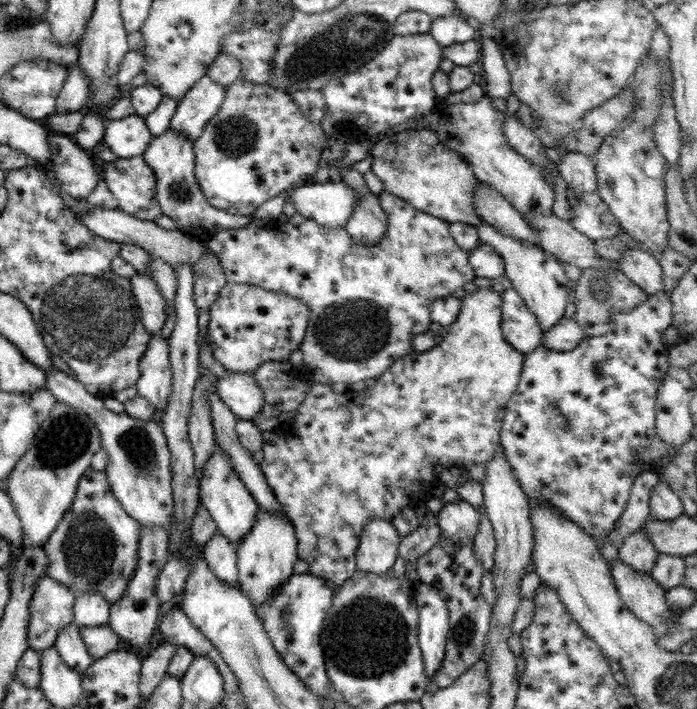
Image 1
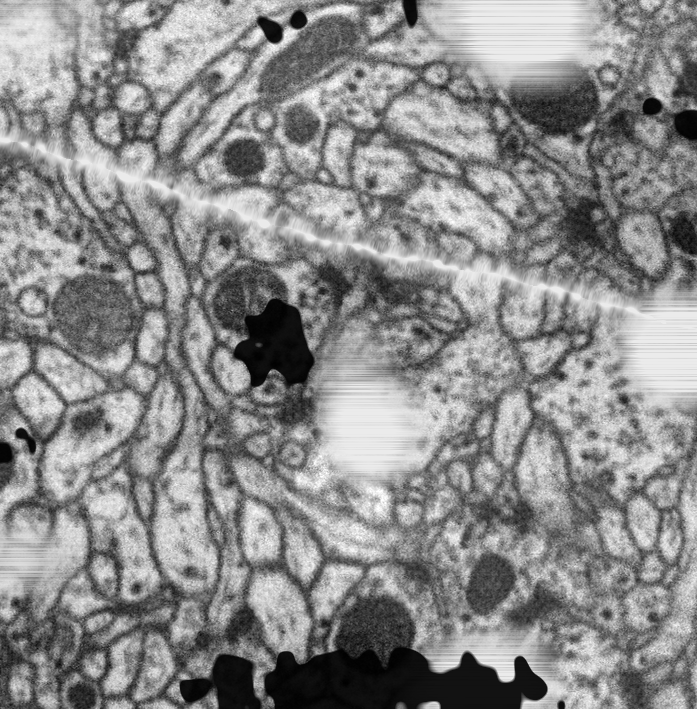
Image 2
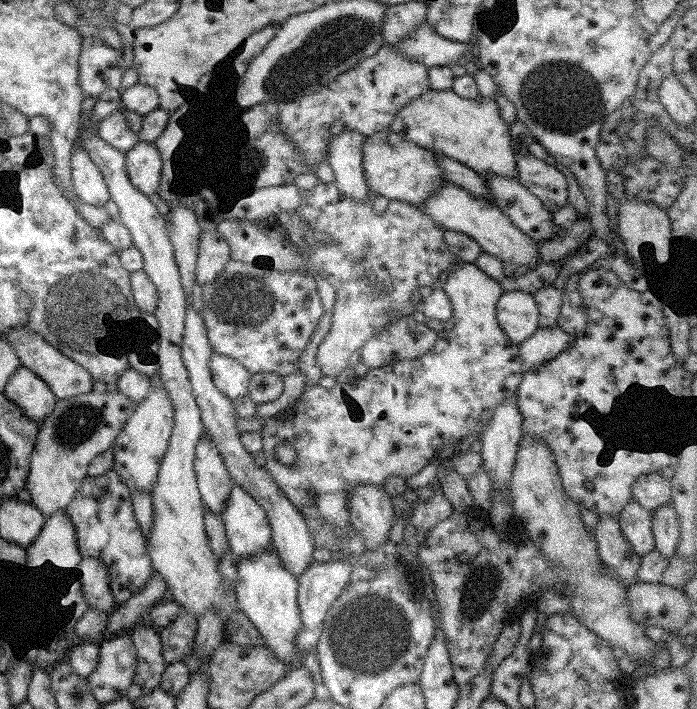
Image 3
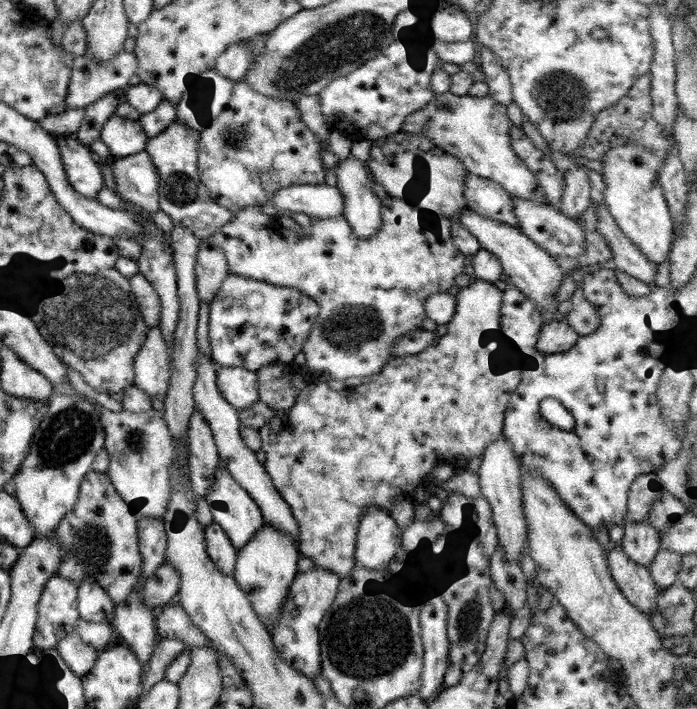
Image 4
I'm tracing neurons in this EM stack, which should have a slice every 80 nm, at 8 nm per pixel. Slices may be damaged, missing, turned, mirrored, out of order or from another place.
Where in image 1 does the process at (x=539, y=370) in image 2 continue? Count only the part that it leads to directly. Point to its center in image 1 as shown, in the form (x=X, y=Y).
(x=566, y=335)

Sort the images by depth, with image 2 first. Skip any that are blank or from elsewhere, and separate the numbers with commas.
2, 3, 4, 1

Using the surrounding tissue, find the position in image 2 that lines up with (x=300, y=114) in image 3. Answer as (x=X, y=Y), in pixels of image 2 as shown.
(x=293, y=112)

